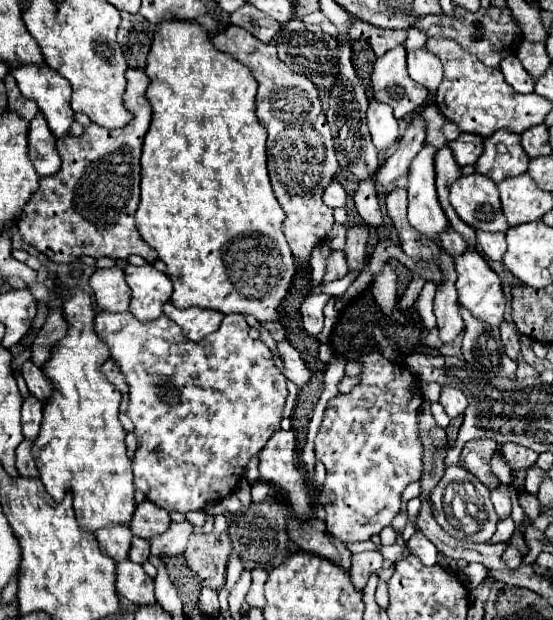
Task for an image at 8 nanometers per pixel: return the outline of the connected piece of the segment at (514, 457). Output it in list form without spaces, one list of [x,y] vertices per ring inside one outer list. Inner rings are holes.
[[[505,444],[501,450],[503,450],[507,462],[513,466],[513,470],[521,470],[521,468],[527,470],[537,460],[537,454],[533,450],[527,450],[527,448],[517,446],[517,444]]]

